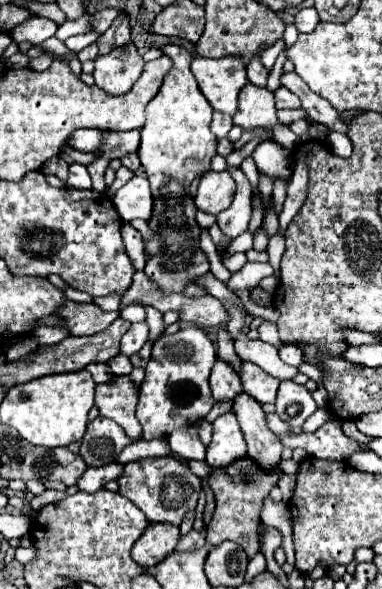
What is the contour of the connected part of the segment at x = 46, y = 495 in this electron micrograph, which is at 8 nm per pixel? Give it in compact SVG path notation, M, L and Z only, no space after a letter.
M46 489L43 493L41 493L34 500L32 500L30 502L30 505L33 510L38 511L45 505L61 501L61 496L61 491Z

